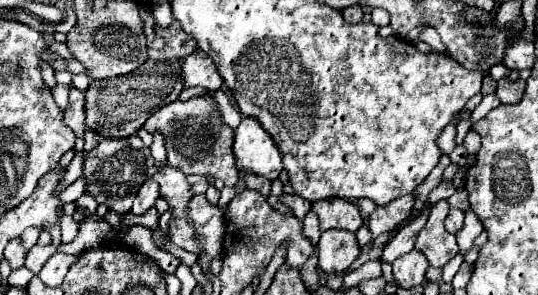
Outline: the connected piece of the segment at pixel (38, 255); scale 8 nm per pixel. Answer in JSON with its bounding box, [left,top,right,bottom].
[25,244,55,274]

